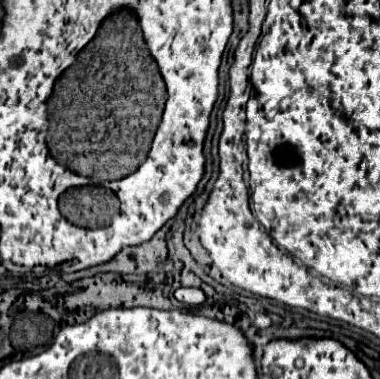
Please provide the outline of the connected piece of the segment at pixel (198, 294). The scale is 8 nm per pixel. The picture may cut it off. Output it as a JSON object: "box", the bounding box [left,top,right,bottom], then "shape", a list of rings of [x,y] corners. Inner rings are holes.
{"box":[175,287,205,307],"shape":[[[179,287],[175,291],[175,299],[185,303],[185,305],[191,305],[191,307],[197,307],[205,301],[205,293],[201,289],[195,289],[195,287]]]}

